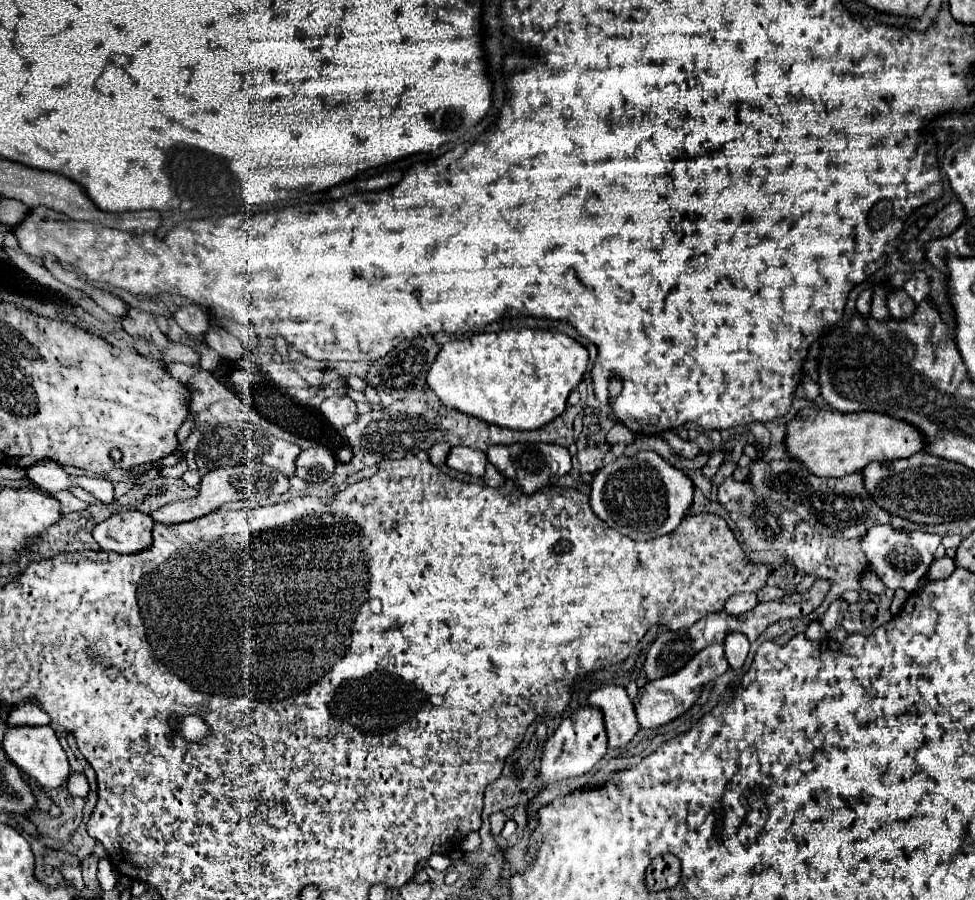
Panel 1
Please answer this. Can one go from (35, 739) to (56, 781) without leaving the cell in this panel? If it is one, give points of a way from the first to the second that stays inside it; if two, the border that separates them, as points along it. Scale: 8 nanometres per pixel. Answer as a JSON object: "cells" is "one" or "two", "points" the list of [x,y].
{"cells":"one","points":[[39,769],[54,780]]}

